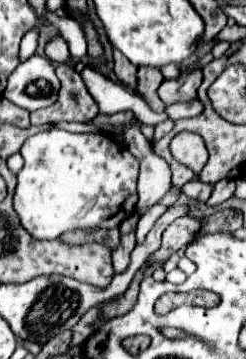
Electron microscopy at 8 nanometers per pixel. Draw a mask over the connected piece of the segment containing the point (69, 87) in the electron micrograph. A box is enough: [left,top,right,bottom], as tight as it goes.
[30,63,98,125]

